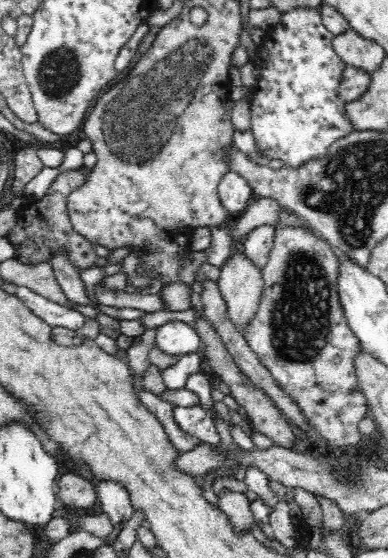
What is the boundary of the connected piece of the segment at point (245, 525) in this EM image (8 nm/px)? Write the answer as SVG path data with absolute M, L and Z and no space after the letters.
M222 483L216 486L220 510L229 518L235 533L251 533L255 517L250 508L250 502L245 494L239 492L223 492Z

